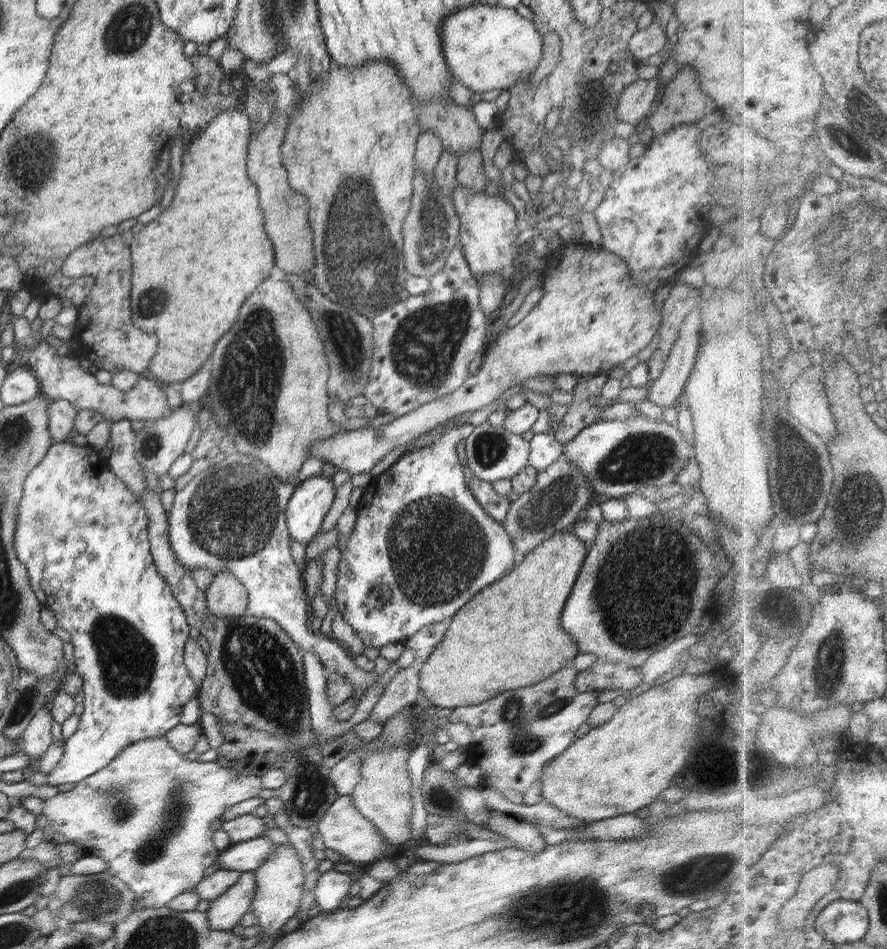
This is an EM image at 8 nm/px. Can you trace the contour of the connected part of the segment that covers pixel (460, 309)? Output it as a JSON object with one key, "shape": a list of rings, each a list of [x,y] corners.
{"shape":[[[457,243],[448,255],[445,266],[430,280],[428,293],[410,296],[404,301],[396,300],[377,316],[370,318],[374,326],[375,348],[372,352],[368,384],[364,386],[362,394],[378,409],[379,416],[395,414],[402,417],[436,398],[452,394],[471,375],[468,371],[470,362],[476,358],[478,352],[485,351],[489,342],[491,323],[489,317],[479,308],[478,282],[468,261],[464,259],[462,243]]]}

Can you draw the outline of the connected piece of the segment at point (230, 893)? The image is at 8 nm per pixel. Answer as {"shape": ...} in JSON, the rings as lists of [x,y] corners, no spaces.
{"shape":[[[254,871],[240,873],[235,884],[223,896],[212,901],[206,911],[210,928],[230,931],[240,924],[240,919],[251,911],[256,888]]]}

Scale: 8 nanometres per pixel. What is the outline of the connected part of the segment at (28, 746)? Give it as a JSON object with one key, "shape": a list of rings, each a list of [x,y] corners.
{"shape":[[[49,705],[40,707],[21,736],[24,742],[22,753],[30,757],[30,769],[37,766],[46,750],[52,745],[52,733],[50,733],[52,722],[54,717],[50,715]]]}

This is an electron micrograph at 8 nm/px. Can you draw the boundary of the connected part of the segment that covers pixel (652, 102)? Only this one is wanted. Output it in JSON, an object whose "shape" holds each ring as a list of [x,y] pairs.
{"shape":[[[656,78],[638,79],[624,88],[616,106],[616,120],[634,125],[650,117],[656,108],[656,94],[659,94],[659,89]]]}

